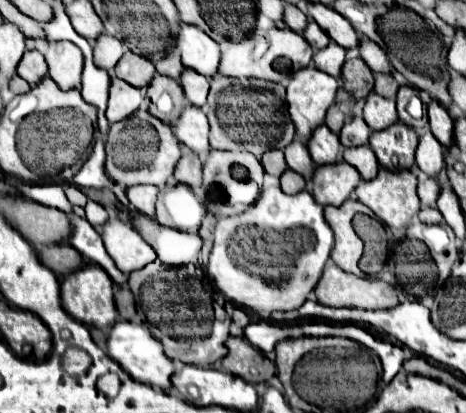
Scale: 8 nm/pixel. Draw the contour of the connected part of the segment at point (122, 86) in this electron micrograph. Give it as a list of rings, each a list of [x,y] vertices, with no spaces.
[[[114,77],[110,85],[110,99],[106,109],[106,119],[110,123],[116,123],[120,119],[126,119],[128,115],[136,113],[140,103],[144,101],[144,95],[140,89],[124,83],[122,79]]]

